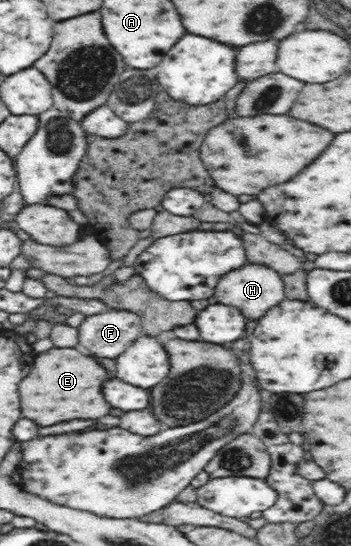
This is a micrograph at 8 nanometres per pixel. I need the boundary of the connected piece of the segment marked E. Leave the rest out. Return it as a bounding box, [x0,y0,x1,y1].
[19,348,109,426]

